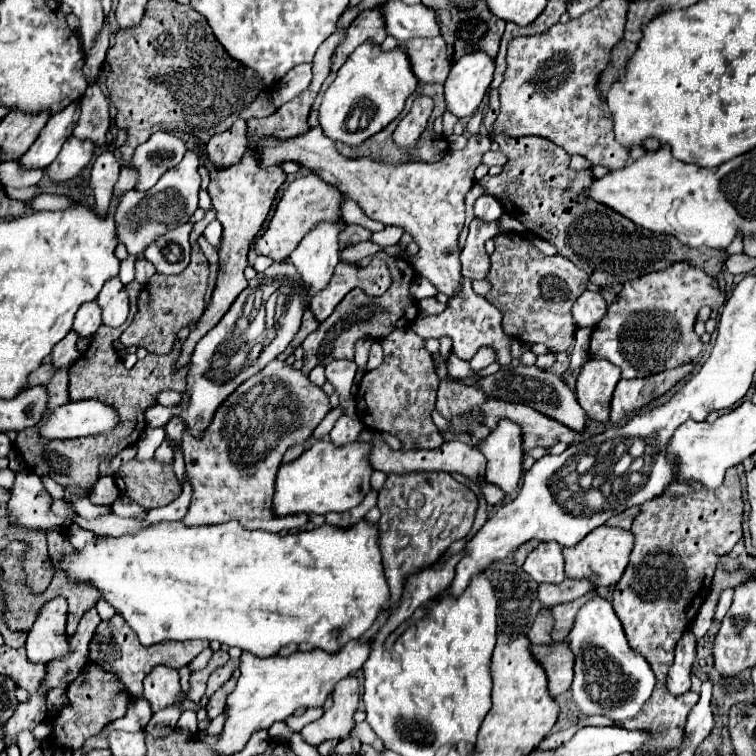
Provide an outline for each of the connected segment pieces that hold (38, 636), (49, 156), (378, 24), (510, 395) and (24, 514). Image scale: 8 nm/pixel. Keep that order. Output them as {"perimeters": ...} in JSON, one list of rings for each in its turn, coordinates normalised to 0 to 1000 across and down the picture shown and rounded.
{"perimeters":[[[[71,791],[56,802],[53,815],[34,847],[34,862],[40,876],[66,876],[79,870],[90,860],[87,833],[87,796]]],[[[90,140],[87,146],[66,153],[61,167],[56,169],[48,188],[40,193],[40,198],[24,212],[26,222],[42,225],[42,222],[61,222],[82,198],[82,190],[95,177],[101,161],[106,153],[106,140]]],[[[500,11],[476,16],[474,24],[458,40],[458,50],[447,58],[437,93],[444,95],[468,69],[468,63],[481,58],[484,53],[489,53],[492,58],[505,58],[508,50],[511,50],[511,40],[505,40],[505,24],[500,24]]],[[[675,481],[672,487],[661,487],[656,495],[635,500],[632,513],[638,513],[638,519],[643,524],[651,526],[664,526],[664,529],[675,529],[675,532],[685,532],[685,534],[696,534],[706,542],[712,542],[714,548],[722,548],[725,553],[733,553],[735,558],[751,563],[759,571],[770,571],[775,566],[778,550],[775,545],[767,540],[762,521],[751,513],[751,508],[738,497],[730,495],[728,489],[714,489],[712,484],[690,484],[690,481]]],[[[40,622],[24,624],[13,648],[11,680],[19,696],[37,701],[87,701],[90,690],[66,675],[66,653],[58,648],[53,630]]]]}

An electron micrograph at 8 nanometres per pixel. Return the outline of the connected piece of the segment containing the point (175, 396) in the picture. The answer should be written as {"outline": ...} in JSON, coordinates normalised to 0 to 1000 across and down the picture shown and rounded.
{"outline":[[[214,516],[206,524],[206,534],[214,534],[214,537],[228,537],[235,532],[238,532],[238,519],[230,519],[230,516]]]}

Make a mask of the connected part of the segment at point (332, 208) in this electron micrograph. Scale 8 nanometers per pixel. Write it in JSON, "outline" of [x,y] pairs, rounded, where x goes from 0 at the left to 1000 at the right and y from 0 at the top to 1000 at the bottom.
{"outline":[[[405,230],[392,235],[386,243],[378,246],[378,251],[373,254],[370,267],[365,270],[362,286],[352,302],[352,307],[336,320],[336,333],[360,341],[362,347],[378,344],[386,333],[389,325],[394,325],[394,320],[426,291],[442,291],[450,288],[450,265],[452,259],[434,246],[431,241],[426,241],[421,233],[415,230]]]}

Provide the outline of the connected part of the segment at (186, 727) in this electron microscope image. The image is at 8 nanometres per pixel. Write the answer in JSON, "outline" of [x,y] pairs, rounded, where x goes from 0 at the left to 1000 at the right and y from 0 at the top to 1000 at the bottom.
{"outline":[[[246,939],[246,942],[238,947],[238,952],[235,952],[235,958],[233,958],[233,966],[235,966],[235,968],[243,968],[243,971],[259,971],[259,966],[262,966],[259,958],[262,958],[259,942]]]}

